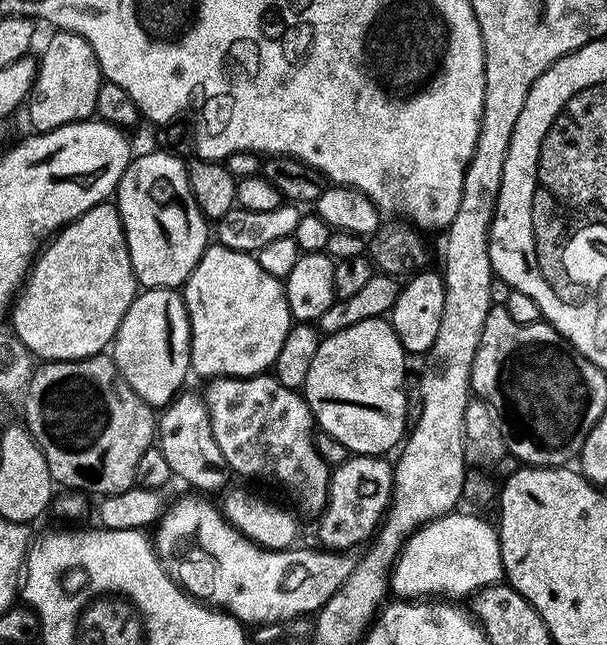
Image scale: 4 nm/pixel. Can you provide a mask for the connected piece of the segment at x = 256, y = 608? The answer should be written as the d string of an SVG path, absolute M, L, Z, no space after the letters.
M182 500L173 508L171 505L164 513L158 531L160 533L154 536L158 555L172 579L182 582L182 587L189 596L235 616L245 626L272 624L278 620L274 610L286 603L281 596L276 595L276 580L280 576L279 551L261 548L253 543L233 528L217 507L215 509L198 500Z

